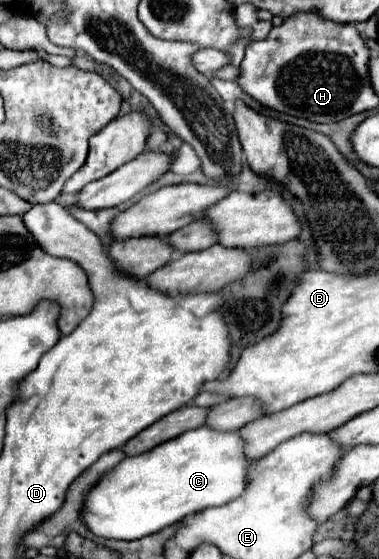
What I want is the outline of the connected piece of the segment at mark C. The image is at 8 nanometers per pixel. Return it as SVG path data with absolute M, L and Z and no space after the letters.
M202 425L154 447L152 451L124 459L86 495L82 521L98 537L124 541L142 539L144 535L158 533L192 513L218 507L240 497L248 485L248 469L252 463L254 461L244 455L244 439L238 431L212 431L212 427Z

